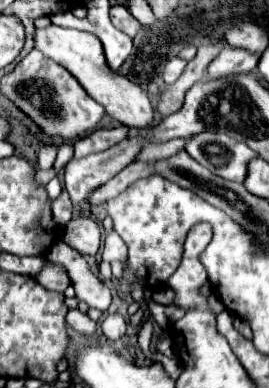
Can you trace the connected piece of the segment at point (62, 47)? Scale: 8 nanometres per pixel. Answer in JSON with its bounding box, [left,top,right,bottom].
[34,25,154,131]

